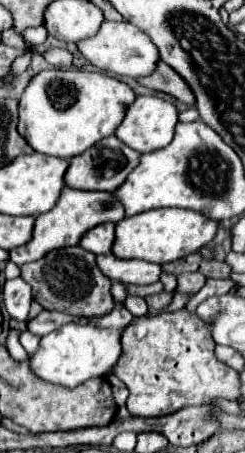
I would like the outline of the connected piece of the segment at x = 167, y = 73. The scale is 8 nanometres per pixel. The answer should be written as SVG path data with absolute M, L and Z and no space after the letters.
M159 63L157 71L145 79L137 79L143 87L155 89L155 91L163 91L173 95L175 99L187 103L187 105L195 105L195 95L189 89L189 85L181 79L181 75L177 75L177 71L173 71L167 63Z

